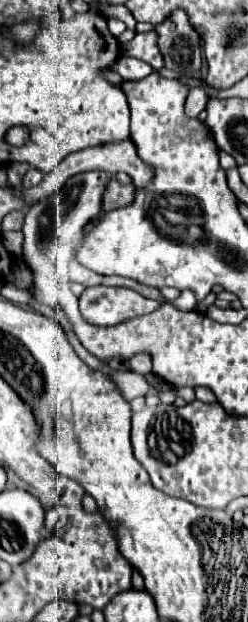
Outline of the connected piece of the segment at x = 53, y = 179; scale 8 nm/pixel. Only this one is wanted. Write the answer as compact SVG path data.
M127 138L127 140L105 142L105 144L99 144L99 146L93 146L93 148L83 148L83 150L79 150L79 152L73 152L73 154L69 154L65 160L61 160L61 164L59 164L53 172L45 174L45 178L43 178L43 182L41 182L39 186L29 188L29 190L21 188L19 192L21 192L23 196L27 196L27 200L33 204L33 202L45 198L45 196L51 196L53 192L59 192L69 176L73 176L73 174L77 174L77 172L89 172L89 170L107 170L107 172L113 172L113 174L125 172L125 174L131 176L131 180L133 180L133 184L135 184L137 188L149 184L149 176L153 174L151 168L137 156L137 148L135 148L133 140Z

